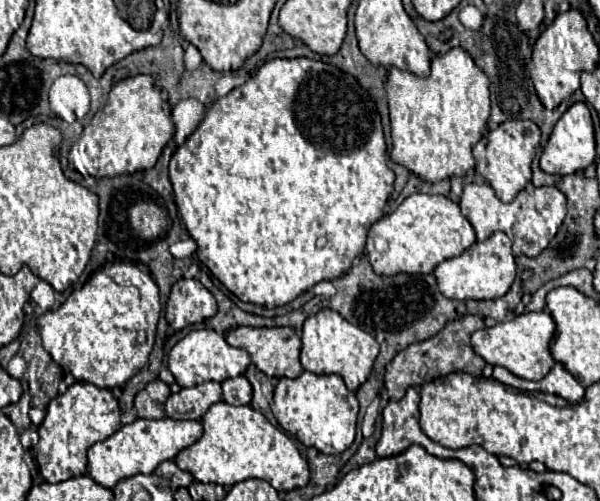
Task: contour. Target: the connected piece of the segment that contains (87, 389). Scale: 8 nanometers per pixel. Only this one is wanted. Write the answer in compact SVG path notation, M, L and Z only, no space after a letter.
M76 381L66 389L66 393L54 397L48 403L46 417L38 427L38 453L36 461L40 474L48 483L60 483L76 475L84 475L88 469L86 451L90 445L104 441L122 427L120 407L110 389L100 389L86 381Z

